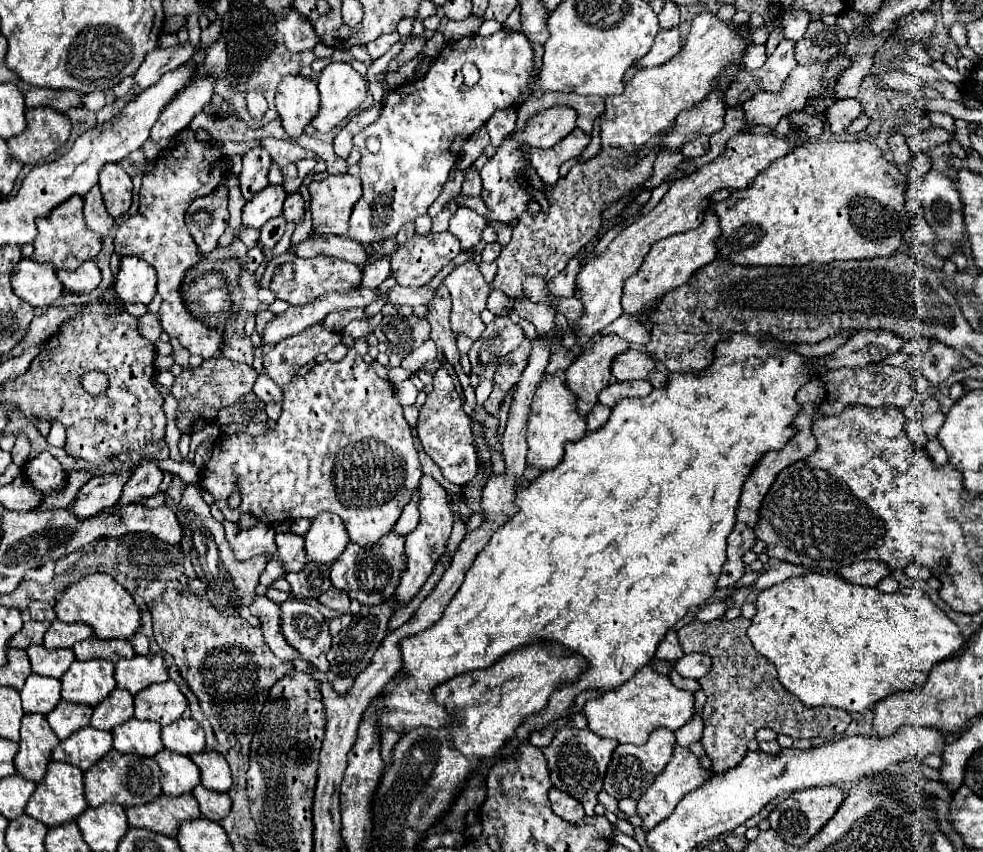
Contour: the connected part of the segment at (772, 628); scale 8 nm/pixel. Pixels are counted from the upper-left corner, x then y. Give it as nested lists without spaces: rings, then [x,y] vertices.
[[[809,572],[763,590],[747,636],[753,648],[775,664],[781,684],[805,706],[829,704],[847,712],[863,712],[891,692],[921,688],[937,662],[955,656],[965,646],[959,628],[931,602],[925,590],[901,588],[899,594],[885,594],[871,586],[843,582],[833,572]]]

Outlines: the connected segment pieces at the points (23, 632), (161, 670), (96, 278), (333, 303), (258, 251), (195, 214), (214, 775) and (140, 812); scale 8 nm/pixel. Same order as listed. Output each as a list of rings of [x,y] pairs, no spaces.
[[[29,620],[23,624],[23,628],[9,640],[9,646],[13,648],[29,648],[33,644],[43,644],[43,636],[49,628],[49,622],[35,622]]]
[[[155,654],[135,656],[131,660],[121,658],[115,664],[115,680],[117,680],[117,688],[123,688],[135,696],[151,684],[167,682],[169,672],[163,658]]]
[[[93,260],[83,262],[75,272],[59,270],[57,276],[63,282],[65,292],[71,292],[71,294],[89,294],[101,284],[101,270]]]
[[[355,288],[349,292],[327,292],[307,302],[303,306],[289,306],[283,314],[273,318],[263,332],[261,344],[281,342],[289,336],[299,334],[301,330],[321,322],[333,310],[351,310],[351,308],[365,308],[379,298],[377,290],[371,288]]]
[[[254,247],[247,253],[247,271],[254,274],[264,260],[262,247]]]
[[[219,186],[207,196],[201,196],[191,202],[185,212],[185,224],[199,246],[199,252],[211,252],[217,246],[219,236],[225,230],[227,212],[227,188]]]
[[[205,750],[201,754],[193,754],[191,760],[199,766],[201,770],[201,784],[209,790],[215,792],[227,792],[231,786],[231,772],[227,760],[215,752],[215,750]]]
[[[163,794],[151,804],[131,806],[131,808],[125,808],[125,812],[131,826],[145,828],[165,836],[175,836],[183,822],[201,818],[201,812],[193,794],[183,794],[177,798]]]

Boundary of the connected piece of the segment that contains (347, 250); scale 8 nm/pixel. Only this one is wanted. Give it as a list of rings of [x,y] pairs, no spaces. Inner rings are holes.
[[[321,236],[321,238],[307,238],[295,248],[299,258],[315,258],[315,256],[333,256],[339,260],[349,260],[355,266],[365,268],[369,260],[369,252],[351,238],[343,236]]]

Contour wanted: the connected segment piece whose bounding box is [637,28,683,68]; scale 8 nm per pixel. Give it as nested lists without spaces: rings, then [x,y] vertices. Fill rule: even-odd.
[[[677,28],[671,30],[659,30],[653,48],[637,62],[643,68],[653,68],[653,66],[661,66],[665,62],[669,62],[671,58],[675,58],[675,54],[681,50],[681,34]]]

